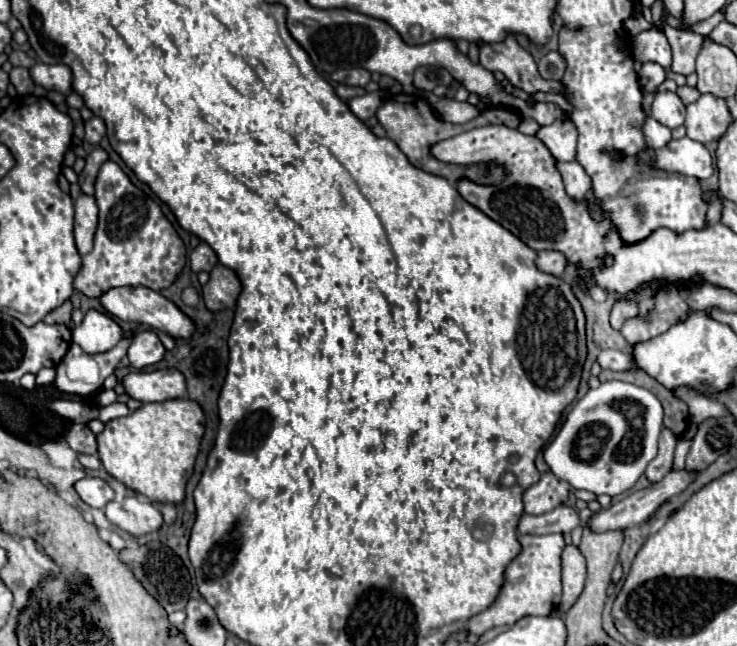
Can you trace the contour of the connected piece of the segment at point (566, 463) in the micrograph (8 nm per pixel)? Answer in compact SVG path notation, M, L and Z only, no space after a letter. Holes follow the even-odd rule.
M620 380L602 382L598 388L588 390L568 412L562 428L544 448L544 460L560 480L566 480L576 490L588 490L596 496L620 496L638 482L648 462L656 456L662 416L662 404L652 392ZM580 438L582 444L604 444L594 460L576 460L574 444L578 444Z

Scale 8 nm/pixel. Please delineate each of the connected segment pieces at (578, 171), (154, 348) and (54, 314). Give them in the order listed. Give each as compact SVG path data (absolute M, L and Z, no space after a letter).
M556 162L556 170L562 176L566 194L574 202L584 200L586 194L590 192L590 188L592 188L592 182L590 182L588 174L584 172L584 168L578 162Z
M138 332L128 346L128 360L130 360L130 366L140 370L140 368L146 368L146 366L160 362L164 358L164 352L166 350L160 344L158 334Z
M64 302L62 306L58 306L56 310L52 310L44 322L46 324L68 324L70 322L70 314L72 314L72 304L70 302Z

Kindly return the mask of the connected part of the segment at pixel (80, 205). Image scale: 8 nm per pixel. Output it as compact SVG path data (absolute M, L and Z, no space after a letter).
M80 194L80 198L74 201L74 239L76 248L82 256L92 250L96 224L98 224L96 198Z

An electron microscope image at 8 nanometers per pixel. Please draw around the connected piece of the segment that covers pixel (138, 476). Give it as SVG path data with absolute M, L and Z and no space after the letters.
M166 400L144 404L136 412L114 418L98 434L98 454L102 466L116 480L134 492L162 504L182 504L186 482L194 472L194 462L204 436L204 412L198 402Z

